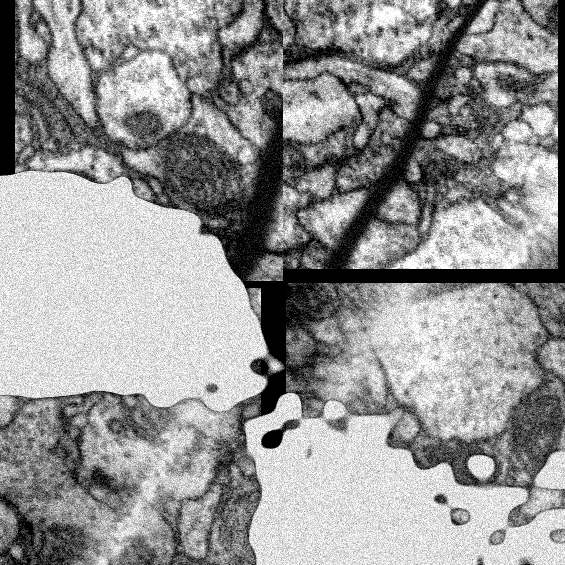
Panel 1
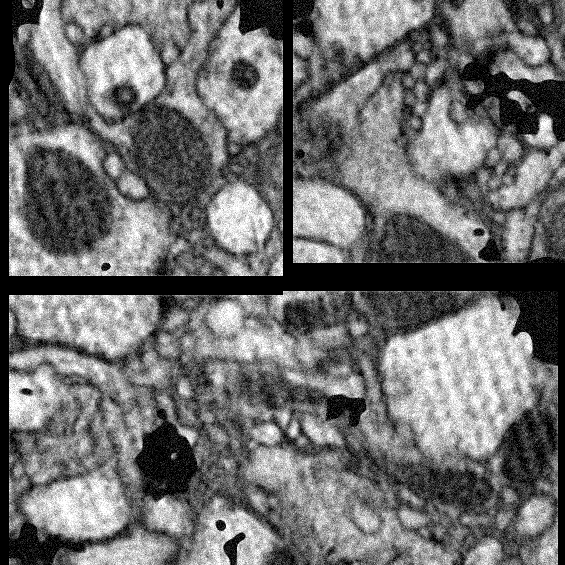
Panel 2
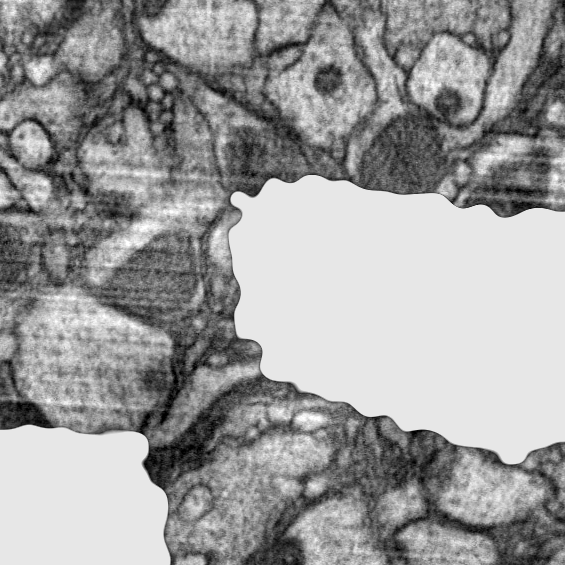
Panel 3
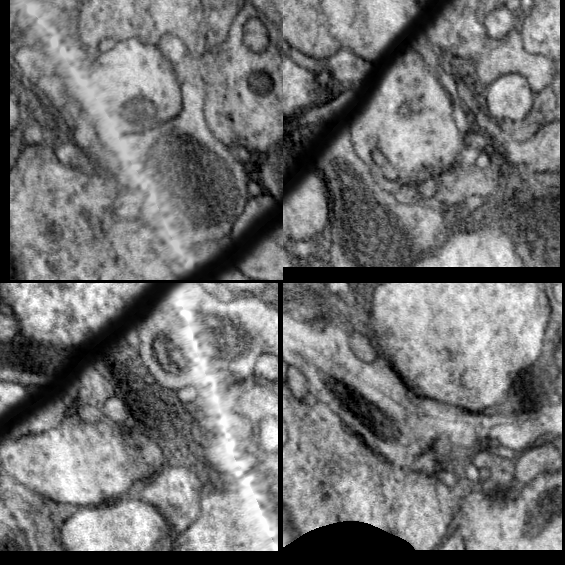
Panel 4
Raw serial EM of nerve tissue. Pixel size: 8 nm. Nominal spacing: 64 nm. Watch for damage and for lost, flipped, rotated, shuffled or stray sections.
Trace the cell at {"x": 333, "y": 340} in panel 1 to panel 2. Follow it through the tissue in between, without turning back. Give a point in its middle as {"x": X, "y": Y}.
{"x": 329, "y": 338}

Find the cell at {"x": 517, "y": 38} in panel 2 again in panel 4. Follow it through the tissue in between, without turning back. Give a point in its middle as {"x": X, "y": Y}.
{"x": 497, "y": 24}

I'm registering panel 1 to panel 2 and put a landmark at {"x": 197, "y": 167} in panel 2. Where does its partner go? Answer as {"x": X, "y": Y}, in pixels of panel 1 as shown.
{"x": 234, "y": 199}

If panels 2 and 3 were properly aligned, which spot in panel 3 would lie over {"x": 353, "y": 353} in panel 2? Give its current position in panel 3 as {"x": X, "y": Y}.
{"x": 203, "y": 345}

